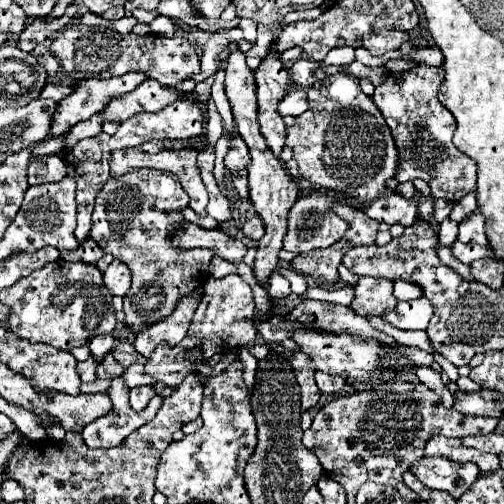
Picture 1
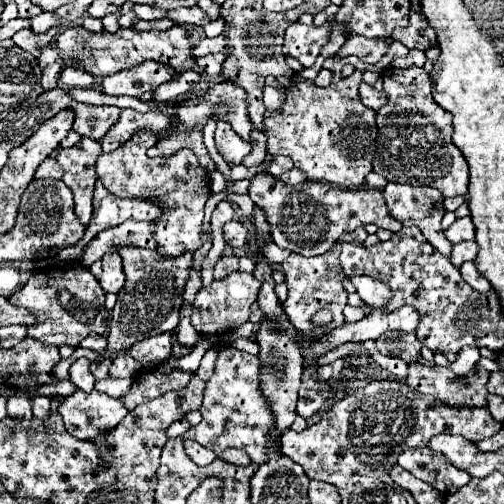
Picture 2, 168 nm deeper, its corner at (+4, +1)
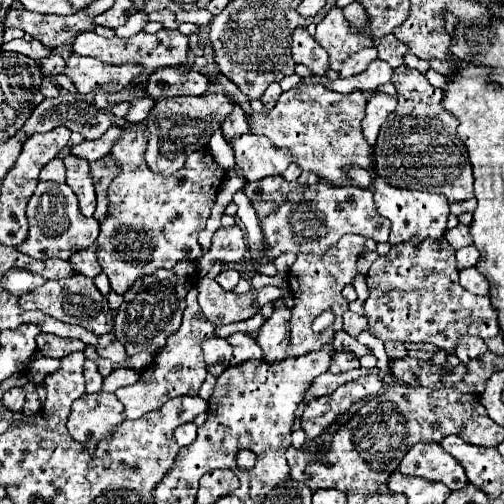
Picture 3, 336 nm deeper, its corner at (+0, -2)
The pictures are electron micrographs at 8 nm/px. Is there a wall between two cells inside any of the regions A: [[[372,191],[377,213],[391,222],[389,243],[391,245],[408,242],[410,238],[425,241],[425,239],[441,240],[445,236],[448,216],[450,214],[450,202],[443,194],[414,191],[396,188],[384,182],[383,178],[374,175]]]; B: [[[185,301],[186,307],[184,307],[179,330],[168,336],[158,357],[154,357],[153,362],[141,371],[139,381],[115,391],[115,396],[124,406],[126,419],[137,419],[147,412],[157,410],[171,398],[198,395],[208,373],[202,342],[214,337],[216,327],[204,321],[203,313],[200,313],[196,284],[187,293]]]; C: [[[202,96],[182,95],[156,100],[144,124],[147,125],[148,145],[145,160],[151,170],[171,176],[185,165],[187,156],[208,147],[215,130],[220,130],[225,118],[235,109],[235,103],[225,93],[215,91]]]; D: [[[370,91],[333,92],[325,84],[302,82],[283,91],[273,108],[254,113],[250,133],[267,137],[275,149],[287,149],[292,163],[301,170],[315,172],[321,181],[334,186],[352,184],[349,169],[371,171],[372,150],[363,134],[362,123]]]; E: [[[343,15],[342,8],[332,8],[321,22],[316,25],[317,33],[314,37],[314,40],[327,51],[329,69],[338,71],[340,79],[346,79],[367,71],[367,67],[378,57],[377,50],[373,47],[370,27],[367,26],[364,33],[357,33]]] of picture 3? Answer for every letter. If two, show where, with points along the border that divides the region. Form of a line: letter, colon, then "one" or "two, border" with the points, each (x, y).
A: one
B: one
C: one
D: one
E: two, border (372, 47), (364, 47), (356, 51), (347, 57), (337, 70)

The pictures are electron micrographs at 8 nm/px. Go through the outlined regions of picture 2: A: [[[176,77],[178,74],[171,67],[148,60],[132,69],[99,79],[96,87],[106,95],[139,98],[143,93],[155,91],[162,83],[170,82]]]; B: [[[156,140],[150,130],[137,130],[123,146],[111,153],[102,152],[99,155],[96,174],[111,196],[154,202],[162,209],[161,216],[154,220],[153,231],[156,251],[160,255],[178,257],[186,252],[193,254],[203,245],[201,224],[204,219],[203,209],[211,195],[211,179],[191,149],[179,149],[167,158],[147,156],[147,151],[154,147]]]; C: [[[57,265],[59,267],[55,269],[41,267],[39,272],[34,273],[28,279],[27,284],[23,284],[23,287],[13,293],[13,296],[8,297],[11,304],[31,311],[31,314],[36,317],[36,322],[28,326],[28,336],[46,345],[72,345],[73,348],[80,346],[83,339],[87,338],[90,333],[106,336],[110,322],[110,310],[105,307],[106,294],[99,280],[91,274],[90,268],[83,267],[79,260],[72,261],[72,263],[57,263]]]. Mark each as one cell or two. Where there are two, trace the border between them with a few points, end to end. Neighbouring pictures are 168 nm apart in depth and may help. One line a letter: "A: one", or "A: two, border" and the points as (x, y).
A: one
B: one
C: one

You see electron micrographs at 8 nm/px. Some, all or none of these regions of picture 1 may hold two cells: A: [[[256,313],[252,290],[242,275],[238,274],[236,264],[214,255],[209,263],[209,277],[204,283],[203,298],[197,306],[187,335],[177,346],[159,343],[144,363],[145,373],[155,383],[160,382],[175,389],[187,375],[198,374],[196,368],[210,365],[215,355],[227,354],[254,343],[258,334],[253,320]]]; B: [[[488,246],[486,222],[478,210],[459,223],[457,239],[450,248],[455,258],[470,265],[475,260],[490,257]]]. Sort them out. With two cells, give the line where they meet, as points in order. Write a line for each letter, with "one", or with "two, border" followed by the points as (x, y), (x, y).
A: two, border (237, 273), (228, 273), (220, 278), (209, 276)
B: two, border (457, 239), (463, 242), (471, 241), (487, 247)

